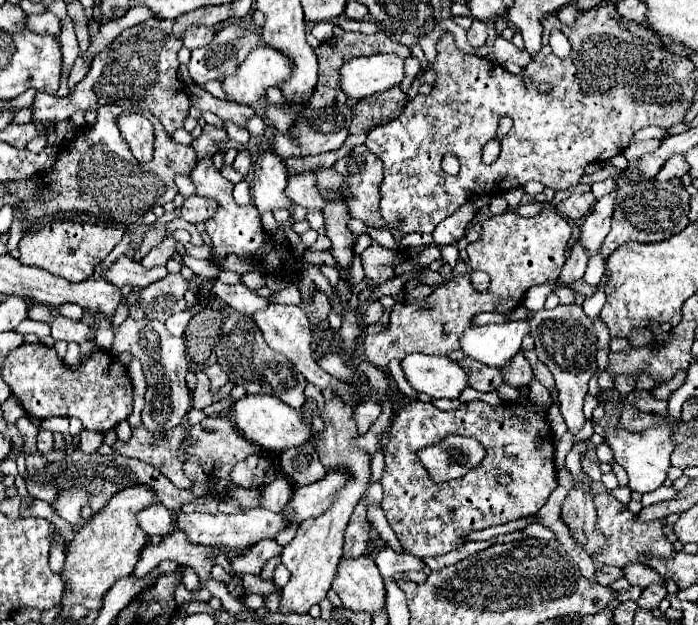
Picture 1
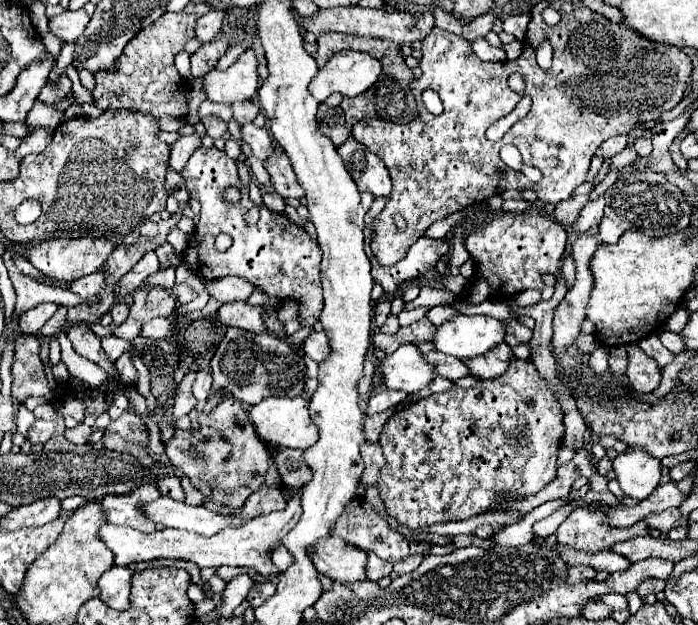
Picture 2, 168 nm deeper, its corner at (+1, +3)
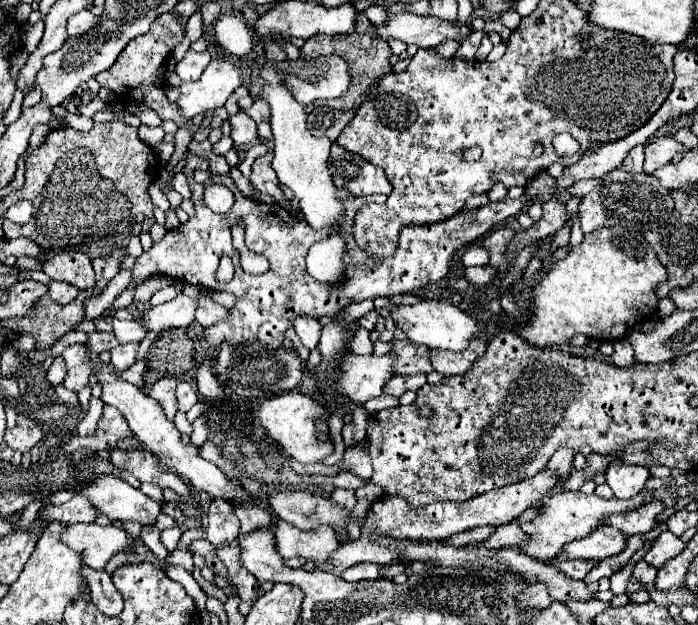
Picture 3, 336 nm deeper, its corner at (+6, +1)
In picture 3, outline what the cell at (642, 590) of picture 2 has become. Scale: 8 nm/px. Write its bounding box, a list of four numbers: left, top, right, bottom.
[632,561,656,587]

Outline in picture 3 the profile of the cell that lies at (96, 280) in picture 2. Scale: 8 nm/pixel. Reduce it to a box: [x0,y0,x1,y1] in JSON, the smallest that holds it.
[48,281,80,303]

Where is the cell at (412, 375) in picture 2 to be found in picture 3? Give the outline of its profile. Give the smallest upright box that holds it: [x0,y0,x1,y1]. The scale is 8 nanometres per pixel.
[336,353,396,403]

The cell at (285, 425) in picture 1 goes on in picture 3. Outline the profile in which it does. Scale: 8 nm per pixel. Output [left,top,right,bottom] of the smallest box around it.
[258,391,334,463]

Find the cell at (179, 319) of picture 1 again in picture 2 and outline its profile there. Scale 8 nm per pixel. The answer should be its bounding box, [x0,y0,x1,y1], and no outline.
[141,317,173,339]

